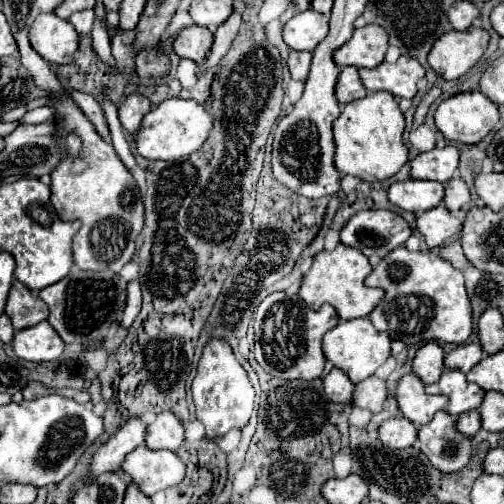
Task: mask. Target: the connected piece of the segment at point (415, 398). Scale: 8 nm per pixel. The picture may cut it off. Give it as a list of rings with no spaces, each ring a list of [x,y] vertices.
[[[409,373],[397,381],[395,399],[401,415],[415,423],[417,427],[429,423],[433,415],[439,409],[445,409],[445,397],[443,395],[427,395],[425,385],[417,375]]]

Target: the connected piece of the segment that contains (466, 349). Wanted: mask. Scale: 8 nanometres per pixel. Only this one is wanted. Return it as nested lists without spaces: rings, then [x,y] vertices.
[[[465,343],[445,355],[445,367],[467,373],[471,367],[475,367],[481,361],[481,357],[483,357],[483,349],[479,343]]]

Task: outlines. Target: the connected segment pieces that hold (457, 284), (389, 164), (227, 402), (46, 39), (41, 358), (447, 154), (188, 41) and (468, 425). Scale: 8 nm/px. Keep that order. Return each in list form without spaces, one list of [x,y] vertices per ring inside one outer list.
[[[397,247],[373,267],[365,285],[381,287],[385,291],[385,297],[371,311],[369,319],[391,339],[399,339],[407,345],[417,345],[419,341],[445,341],[459,345],[465,343],[473,331],[471,303],[461,271],[433,253],[411,253],[405,247]]]
[[[377,91],[371,93],[363,99],[347,103],[341,111],[341,114],[333,121],[333,141],[335,141],[335,167],[343,175],[355,175],[361,181],[373,183],[373,181],[383,181],[393,177],[405,163],[407,163],[407,147],[403,145],[403,129],[405,129],[405,119],[403,113],[397,107],[397,101],[391,93],[387,91]]]
[[[213,337],[203,347],[203,355],[197,365],[197,375],[191,383],[191,393],[197,409],[197,419],[205,425],[207,437],[225,435],[233,427],[245,427],[251,417],[255,391],[245,369],[241,367],[237,357],[233,355],[231,345],[225,339]]]
[[[53,13],[39,15],[29,31],[33,49],[51,65],[69,65],[79,47],[79,35],[69,21]]]
[[[41,321],[35,327],[21,329],[15,333],[13,339],[13,351],[19,359],[23,361],[35,361],[35,363],[45,363],[45,361],[55,361],[63,353],[63,343],[57,339],[57,333],[53,327],[49,327],[47,321]]]
[[[445,145],[443,149],[419,153],[411,161],[411,177],[445,183],[453,177],[457,167],[459,167],[459,149],[455,145]]]
[[[191,25],[179,31],[179,35],[173,39],[173,51],[179,57],[187,57],[193,59],[195,63],[201,63],[205,51],[209,51],[211,41],[213,41],[213,33],[207,27]]]
[[[467,411],[457,417],[457,431],[465,437],[473,437],[481,429],[481,415],[477,411]]]

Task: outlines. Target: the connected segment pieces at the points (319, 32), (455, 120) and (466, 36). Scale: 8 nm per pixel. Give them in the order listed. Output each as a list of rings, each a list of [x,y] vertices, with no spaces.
[[[307,9],[285,23],[283,41],[295,51],[313,51],[329,31],[329,15]]]
[[[479,91],[457,93],[441,101],[435,111],[435,125],[447,141],[479,143],[497,121],[497,105]]]
[[[481,27],[449,31],[433,43],[427,59],[435,73],[443,79],[459,79],[481,59],[487,45],[489,35]]]

